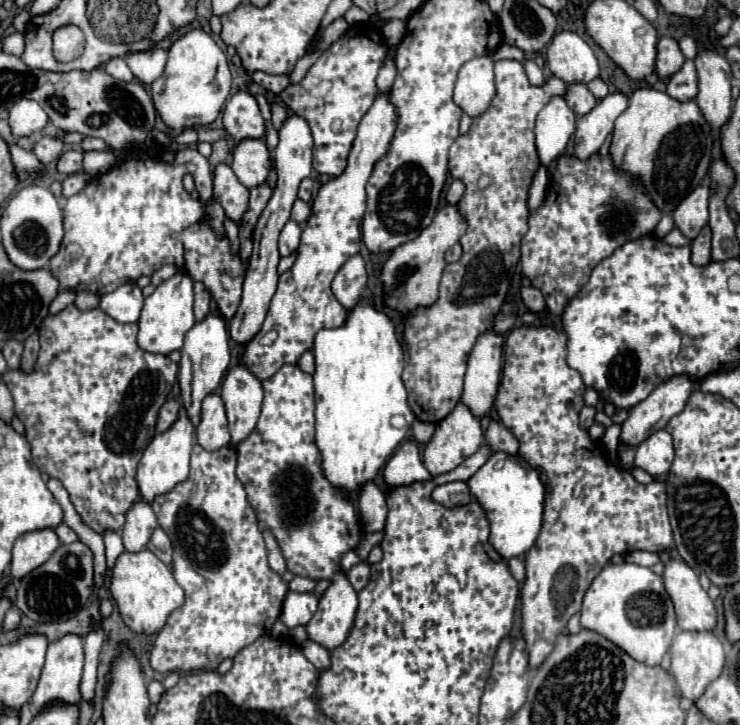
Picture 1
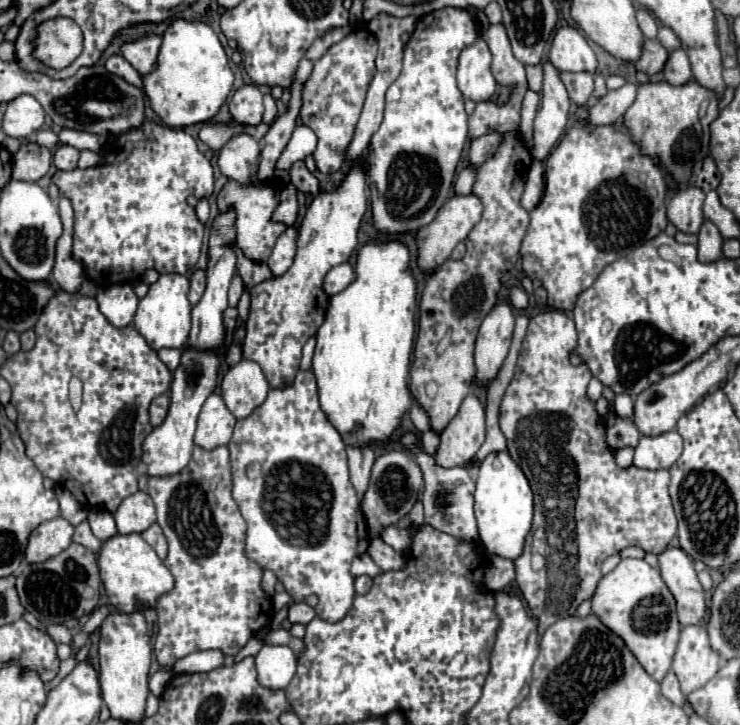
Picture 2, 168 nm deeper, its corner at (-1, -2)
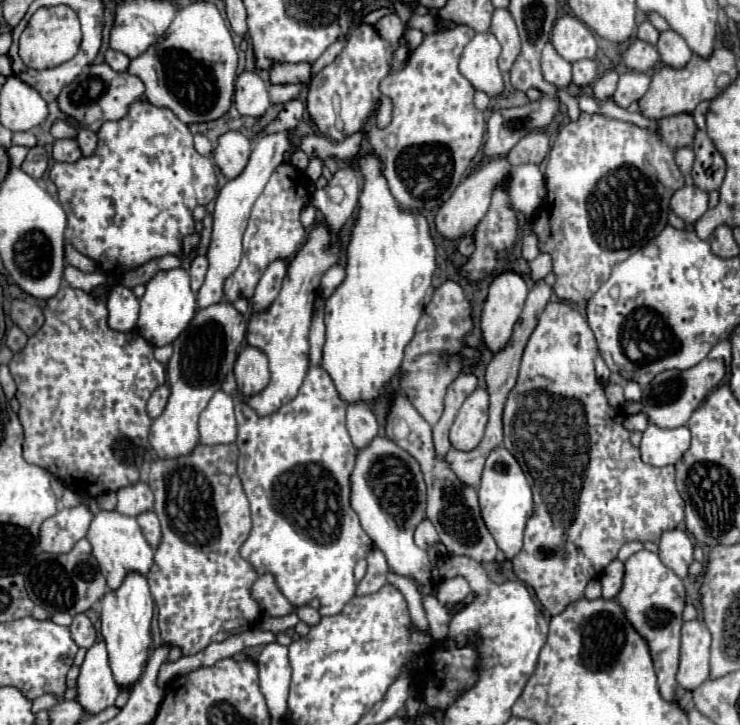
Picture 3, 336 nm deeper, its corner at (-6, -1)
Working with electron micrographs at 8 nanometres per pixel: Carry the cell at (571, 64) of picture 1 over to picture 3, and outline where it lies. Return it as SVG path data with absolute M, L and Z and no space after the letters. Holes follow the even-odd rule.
M563 15L555 21L551 43L557 53L569 63L579 59L593 59L597 53L597 41L589 27L573 15Z

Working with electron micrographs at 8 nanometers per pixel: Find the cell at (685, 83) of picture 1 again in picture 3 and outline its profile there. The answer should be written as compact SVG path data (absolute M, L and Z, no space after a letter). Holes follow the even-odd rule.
M673 29L659 33L659 41L657 41L657 51L659 57L665 65L671 65L675 69L681 69L683 65L687 65L687 61L691 59L693 51L689 49L689 45L685 43L685 39L675 33Z

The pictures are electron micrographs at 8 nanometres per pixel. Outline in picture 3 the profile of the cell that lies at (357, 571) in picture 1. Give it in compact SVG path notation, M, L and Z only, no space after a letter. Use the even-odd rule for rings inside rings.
M373 549L367 557L367 573L357 585L357 595L369 595L387 585L387 559L379 549Z

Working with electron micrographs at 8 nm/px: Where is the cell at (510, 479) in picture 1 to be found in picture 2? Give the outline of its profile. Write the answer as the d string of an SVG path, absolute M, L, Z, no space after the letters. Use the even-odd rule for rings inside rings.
M494 452L486 456L476 474L476 494L474 512L478 520L480 540L488 554L516 560L524 550L524 540L532 528L534 516L534 494L520 470L520 466L510 458L508 452Z

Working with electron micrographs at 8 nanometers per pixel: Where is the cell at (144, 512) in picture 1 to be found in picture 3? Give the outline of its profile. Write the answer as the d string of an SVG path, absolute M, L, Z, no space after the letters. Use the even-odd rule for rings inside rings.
M137 481L135 485L127 485L117 491L117 509L123 515L137 517L139 513L153 509L153 493L147 483Z

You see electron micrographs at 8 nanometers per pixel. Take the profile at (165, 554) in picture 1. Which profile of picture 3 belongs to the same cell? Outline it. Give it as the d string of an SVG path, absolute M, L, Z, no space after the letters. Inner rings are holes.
M145 511L145 513L141 513L137 517L137 523L139 523L139 527L141 527L147 543L155 549L159 545L159 541L161 541L161 527L159 527L157 515L153 511Z

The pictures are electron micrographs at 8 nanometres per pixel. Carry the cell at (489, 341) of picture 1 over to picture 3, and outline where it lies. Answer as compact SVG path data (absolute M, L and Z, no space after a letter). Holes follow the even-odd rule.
M503 271L491 281L481 313L481 329L485 345L493 353L507 345L507 337L511 337L511 329L523 311L527 293L525 279L515 271Z

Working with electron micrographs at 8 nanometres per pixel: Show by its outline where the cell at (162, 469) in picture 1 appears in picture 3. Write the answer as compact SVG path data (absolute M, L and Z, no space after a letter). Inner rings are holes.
M217 303L205 309L197 309L189 327L173 341L173 355L167 363L167 383L171 395L165 411L157 419L153 419L149 431L149 443L155 449L157 457L181 457L189 455L195 449L195 445L199 443L199 413L207 407L213 393L221 389L225 375L233 369L239 353L237 349L245 341L245 331L247 319L231 303Z

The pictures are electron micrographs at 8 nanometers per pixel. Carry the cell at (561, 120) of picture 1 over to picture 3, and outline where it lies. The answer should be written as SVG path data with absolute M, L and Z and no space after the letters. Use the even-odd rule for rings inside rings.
M551 43L545 45L543 57L541 57L541 69L549 83L559 85L559 89L565 89L571 83L571 63L565 61Z

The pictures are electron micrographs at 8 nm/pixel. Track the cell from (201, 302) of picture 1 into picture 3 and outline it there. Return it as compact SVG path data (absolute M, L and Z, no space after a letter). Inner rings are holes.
M205 255L193 257L191 267L189 267L189 275L191 275L191 289L193 289L195 293L197 293L199 287L203 285L205 273L207 273L207 257L205 257Z

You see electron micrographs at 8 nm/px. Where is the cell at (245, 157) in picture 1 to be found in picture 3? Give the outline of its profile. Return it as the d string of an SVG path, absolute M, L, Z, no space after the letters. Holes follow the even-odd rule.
M227 131L219 137L217 141L217 147L213 149L213 161L215 165L221 169L221 173L227 177L227 179L233 179L237 177L241 171L243 171L243 165L247 165L247 157L251 155L251 141L239 133L239 131Z

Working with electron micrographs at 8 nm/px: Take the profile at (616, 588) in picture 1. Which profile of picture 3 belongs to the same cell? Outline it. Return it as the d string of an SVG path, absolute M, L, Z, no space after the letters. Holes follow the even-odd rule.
M647 549L637 551L625 561L625 577L623 577L623 589L615 597L627 613L627 619L641 637L647 639L651 657L657 671L657 683L659 693L665 701L675 701L675 689L677 689L677 665L679 665L679 625L681 613L685 607L685 587L683 581L671 571L667 565L661 563L657 553L651 553Z

